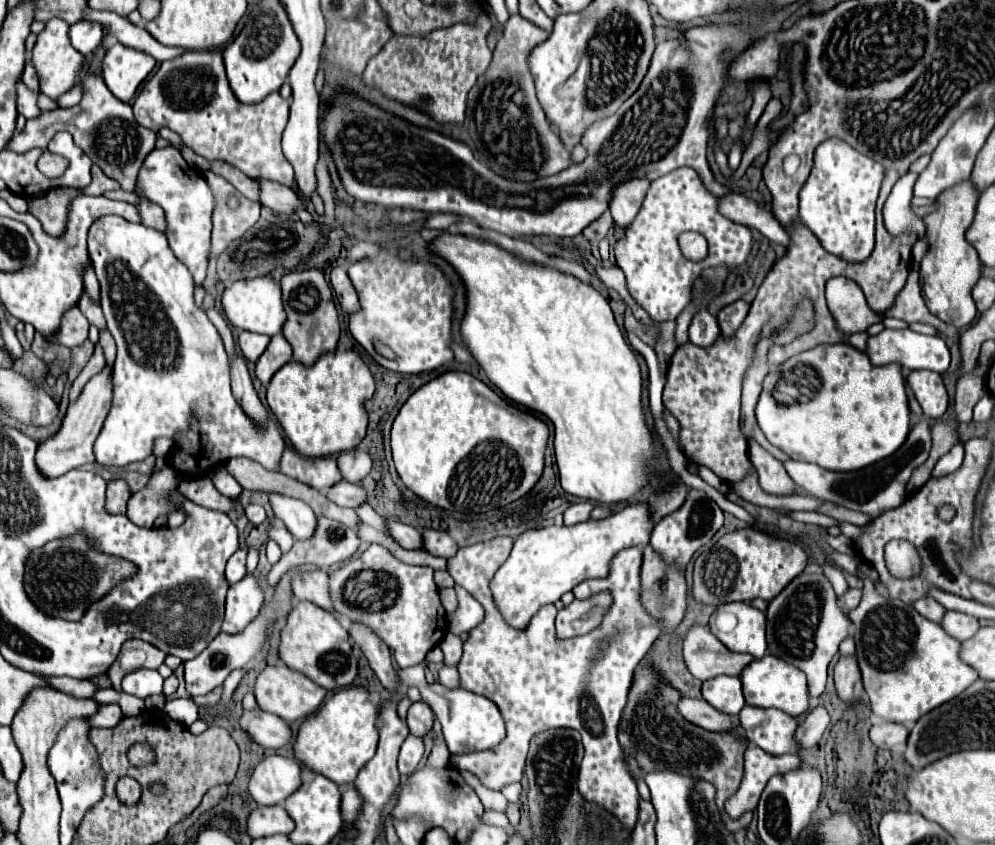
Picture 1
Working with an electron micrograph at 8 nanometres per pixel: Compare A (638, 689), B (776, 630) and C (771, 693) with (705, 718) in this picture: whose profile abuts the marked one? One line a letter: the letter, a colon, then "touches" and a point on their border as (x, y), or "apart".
A: touches (694, 723)
B: apart
C: apart

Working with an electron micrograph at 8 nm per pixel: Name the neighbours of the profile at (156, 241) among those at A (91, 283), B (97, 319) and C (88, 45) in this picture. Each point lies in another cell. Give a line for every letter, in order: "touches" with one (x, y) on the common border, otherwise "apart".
A: touches (97, 280)
B: touches (103, 313)
C: apart

